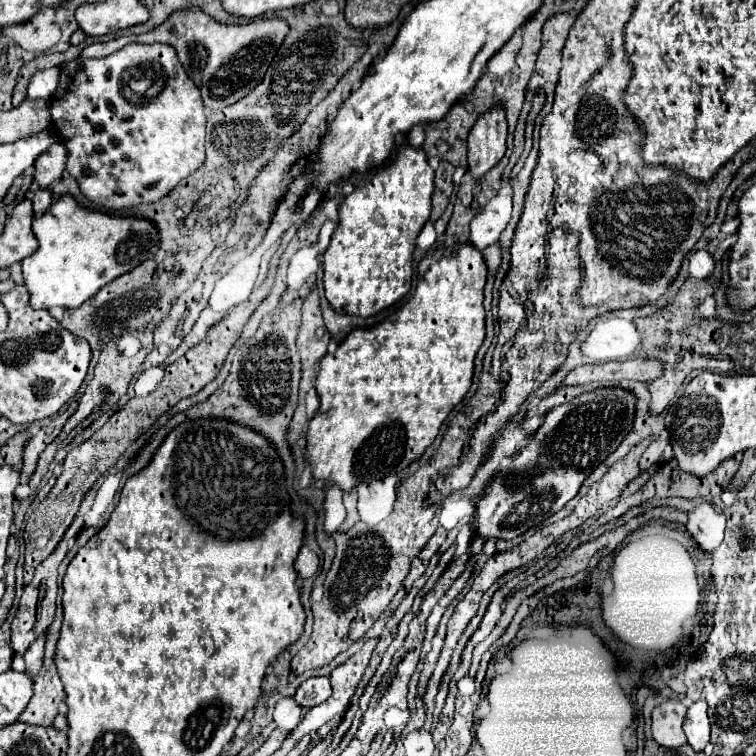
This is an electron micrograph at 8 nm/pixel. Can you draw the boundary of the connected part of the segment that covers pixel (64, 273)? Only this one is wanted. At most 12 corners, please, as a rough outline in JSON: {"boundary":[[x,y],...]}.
{"boundary":[[66,194],[32,224],[34,308],[78,308],[158,252],[148,218]]}

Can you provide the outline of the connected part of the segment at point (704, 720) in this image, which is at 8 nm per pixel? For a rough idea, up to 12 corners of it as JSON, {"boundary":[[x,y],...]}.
{"boundary":[[706,700],[688,708],[684,734],[696,752],[710,740]]}

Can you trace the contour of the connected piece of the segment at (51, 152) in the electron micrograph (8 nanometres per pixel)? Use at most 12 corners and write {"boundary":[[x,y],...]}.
{"boundary":[[52,144],[34,162],[34,182],[50,188],[66,170],[66,148]]}

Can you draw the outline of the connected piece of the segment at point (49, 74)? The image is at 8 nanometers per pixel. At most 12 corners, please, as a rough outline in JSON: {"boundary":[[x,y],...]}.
{"boundary":[[60,68],[36,72],[30,98],[52,98],[58,90]]}

